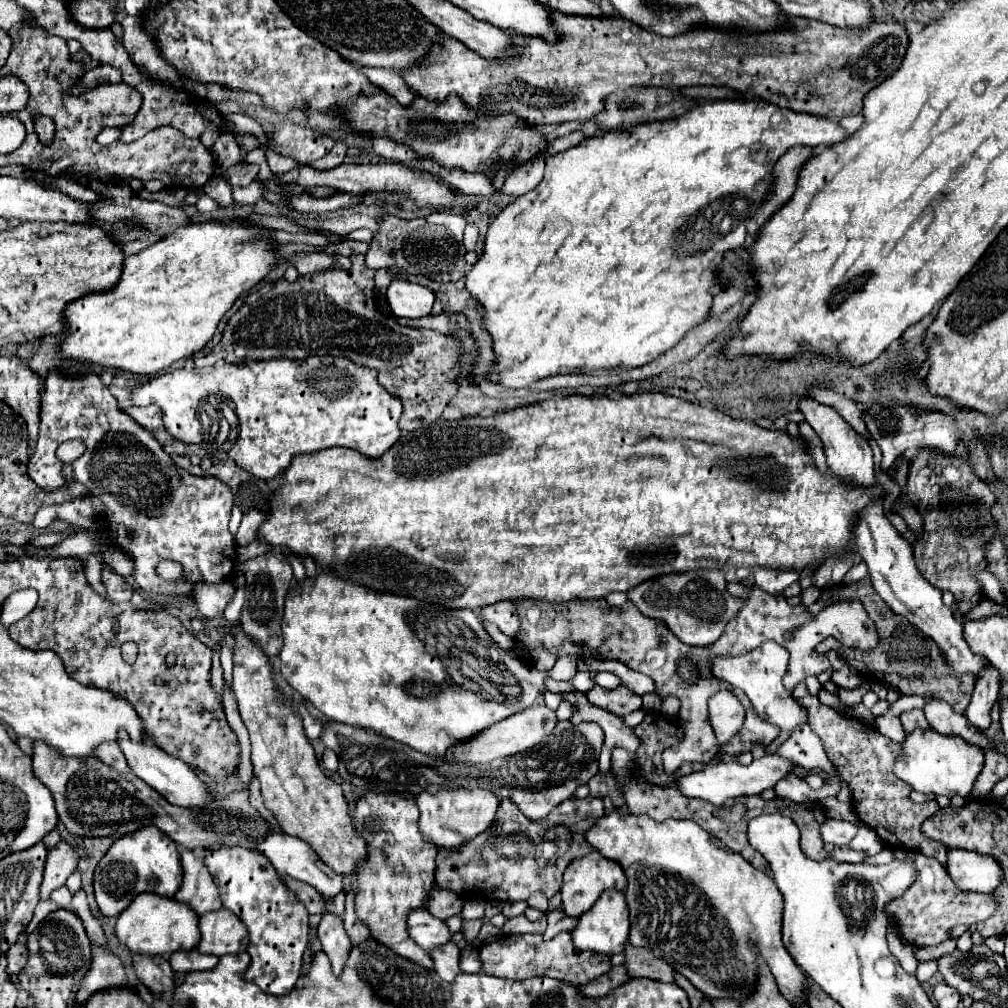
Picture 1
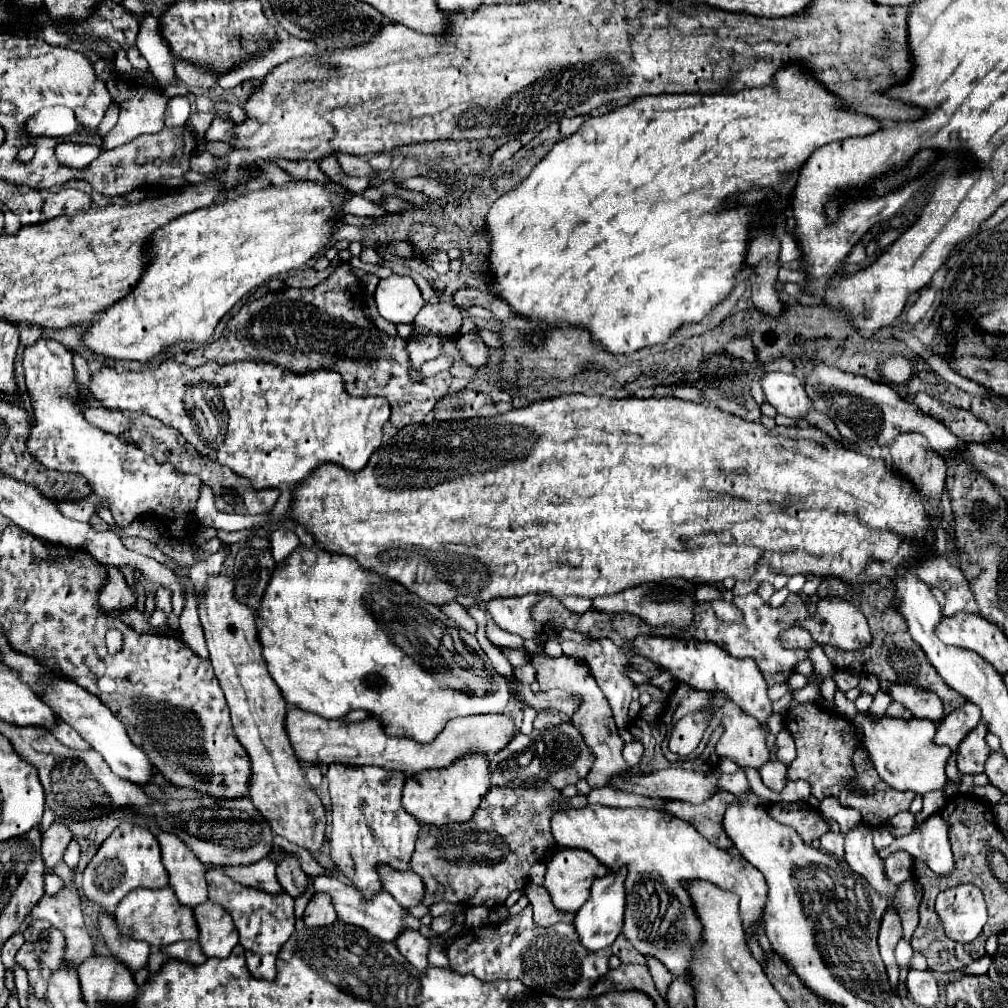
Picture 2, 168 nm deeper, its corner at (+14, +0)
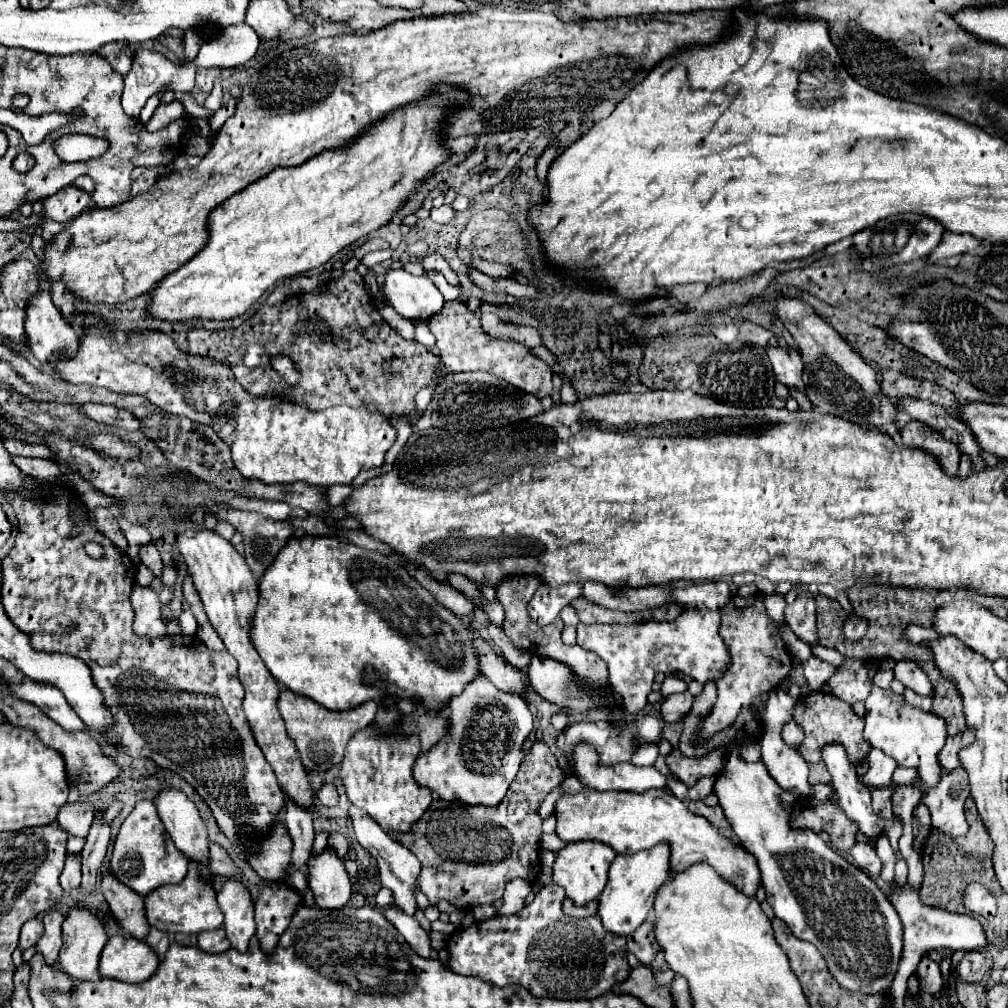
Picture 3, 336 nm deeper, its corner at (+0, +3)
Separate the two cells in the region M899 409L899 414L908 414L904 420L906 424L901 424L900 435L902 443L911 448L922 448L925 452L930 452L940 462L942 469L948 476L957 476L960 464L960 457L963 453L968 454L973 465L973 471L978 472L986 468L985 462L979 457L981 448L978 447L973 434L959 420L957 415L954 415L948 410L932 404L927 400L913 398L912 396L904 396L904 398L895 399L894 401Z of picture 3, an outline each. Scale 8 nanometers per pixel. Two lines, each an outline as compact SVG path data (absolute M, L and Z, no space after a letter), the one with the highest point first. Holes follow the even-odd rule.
M904 396L904 398L895 399L894 402L900 416L908 414L905 417L906 420L918 420L920 423L927 424L933 430L940 432L946 440L957 444L963 453L969 455L973 471L978 472L987 467L979 457L981 448L978 447L973 434L957 415L945 410L942 406L912 396Z
M904 420L906 424L901 424L900 435L902 437L902 443L905 446L911 448L922 448L925 452L930 452L940 462L942 469L948 476L957 476L960 464L960 457L963 452L960 450L957 444L946 440L944 436L941 436L940 432L933 430L927 424L920 423L918 420Z

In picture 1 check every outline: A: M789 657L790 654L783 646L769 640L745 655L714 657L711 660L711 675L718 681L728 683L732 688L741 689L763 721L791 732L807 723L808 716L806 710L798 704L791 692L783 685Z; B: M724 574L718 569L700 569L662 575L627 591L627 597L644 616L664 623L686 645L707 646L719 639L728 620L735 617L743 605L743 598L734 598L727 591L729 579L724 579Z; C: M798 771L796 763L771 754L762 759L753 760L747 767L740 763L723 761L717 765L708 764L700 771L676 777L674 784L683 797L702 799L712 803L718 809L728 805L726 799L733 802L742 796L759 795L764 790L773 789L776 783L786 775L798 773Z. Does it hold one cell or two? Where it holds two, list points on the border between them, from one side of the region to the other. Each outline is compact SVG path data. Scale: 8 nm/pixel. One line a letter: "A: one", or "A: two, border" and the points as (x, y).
A: one
B: one
C: one

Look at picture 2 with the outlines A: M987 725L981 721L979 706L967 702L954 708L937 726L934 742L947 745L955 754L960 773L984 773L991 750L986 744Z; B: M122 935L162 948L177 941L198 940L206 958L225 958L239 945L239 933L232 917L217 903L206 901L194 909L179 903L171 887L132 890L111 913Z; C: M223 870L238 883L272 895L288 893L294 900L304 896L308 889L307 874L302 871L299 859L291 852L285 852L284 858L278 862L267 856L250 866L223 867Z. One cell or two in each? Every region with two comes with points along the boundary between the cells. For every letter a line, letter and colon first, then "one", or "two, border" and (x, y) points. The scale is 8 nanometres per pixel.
A: two, border (980, 719), (962, 739), (954, 753)
B: two, border (193, 909), (196, 924), (198, 939)
C: two, border (277, 862), (276, 876), (285, 892)

